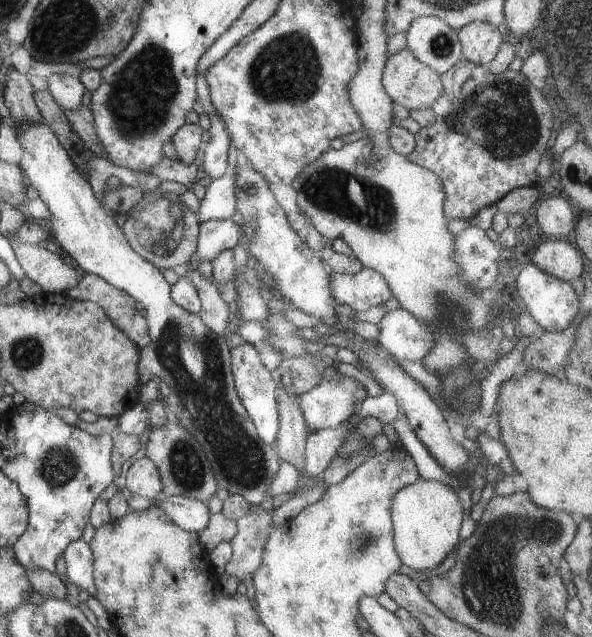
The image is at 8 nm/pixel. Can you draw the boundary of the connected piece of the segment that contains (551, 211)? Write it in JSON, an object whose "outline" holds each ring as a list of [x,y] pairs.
{"outline":[[[562,196],[546,198],[536,210],[536,218],[549,238],[572,237],[576,218],[568,200]]]}

